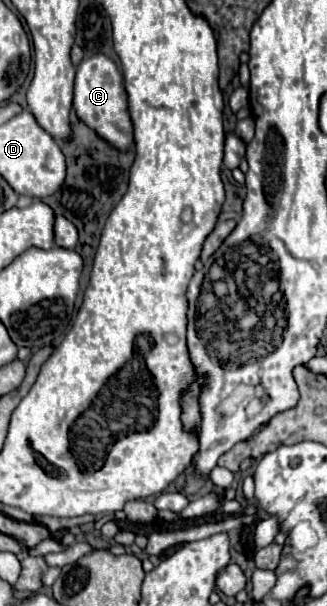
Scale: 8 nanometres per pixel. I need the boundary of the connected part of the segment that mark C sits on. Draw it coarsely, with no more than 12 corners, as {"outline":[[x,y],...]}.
{"outline":[[103,53],[83,59],[73,109],[117,149],[133,143],[123,77]]}

